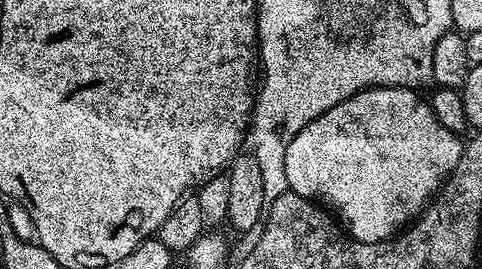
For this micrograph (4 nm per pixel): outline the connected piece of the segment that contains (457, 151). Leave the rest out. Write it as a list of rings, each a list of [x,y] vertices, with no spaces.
[[[367,87],[365,90],[347,97],[347,101],[339,101],[339,105],[327,109],[327,113],[315,117],[315,121],[311,121],[306,127],[299,129],[299,133],[295,133],[295,141],[291,141],[291,145],[287,145],[285,164],[287,165],[289,190],[295,192],[296,195],[302,195],[304,199],[312,199],[324,204],[344,224],[348,234],[352,235],[354,239],[364,243],[378,243],[384,239],[394,238],[406,224],[416,220],[418,214],[425,210],[433,196],[440,191],[441,184],[449,178],[455,165],[459,165],[463,146],[462,136],[451,129],[443,129],[443,125],[439,125],[439,120],[436,119],[435,113],[429,107],[428,98],[422,97],[420,99],[417,94],[418,92],[411,87]]]

